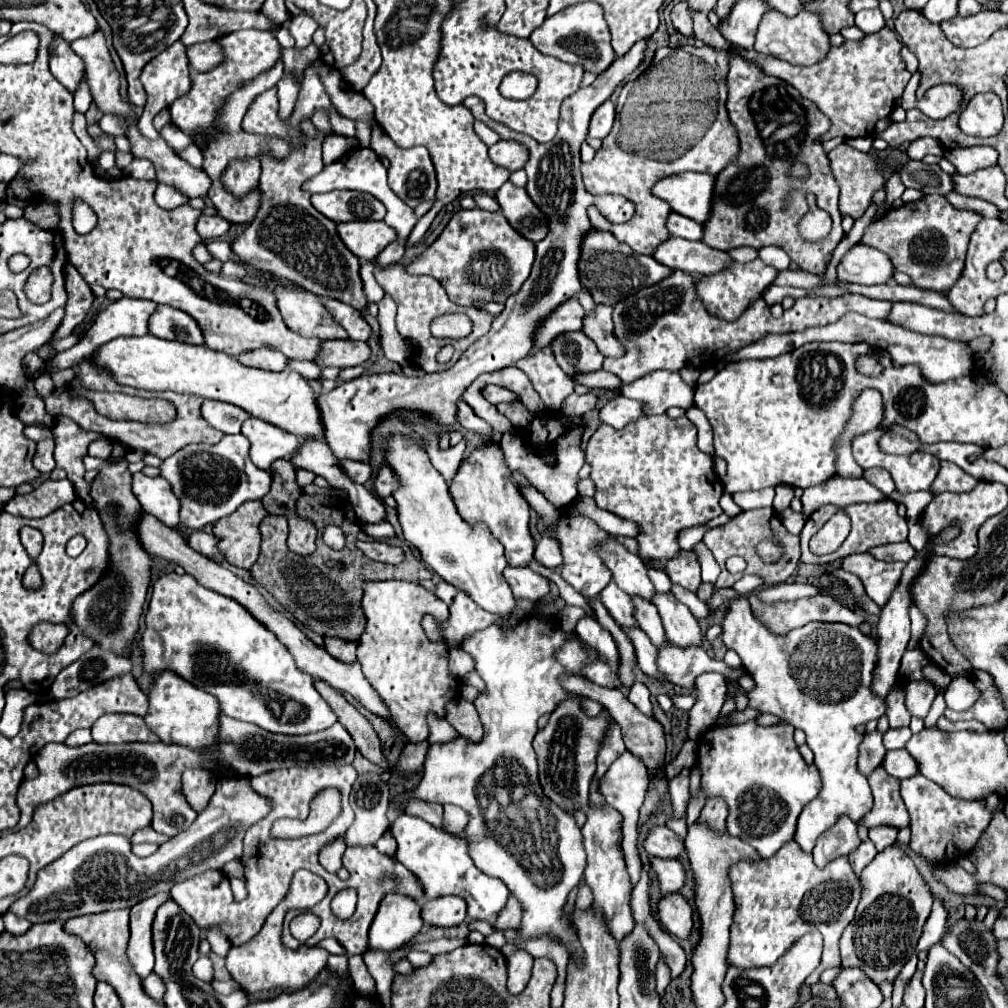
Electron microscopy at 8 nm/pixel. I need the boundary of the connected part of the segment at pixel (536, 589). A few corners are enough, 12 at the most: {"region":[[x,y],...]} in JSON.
{"region":[[507,566],[503,574],[515,598],[539,602],[549,580],[527,566]]}

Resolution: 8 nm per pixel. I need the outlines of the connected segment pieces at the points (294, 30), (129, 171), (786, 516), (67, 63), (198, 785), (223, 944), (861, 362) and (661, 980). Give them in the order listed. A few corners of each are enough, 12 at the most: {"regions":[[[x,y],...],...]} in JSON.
{"regions":[[[291,16],[282,24],[296,48],[310,43],[319,24],[311,16]],[[135,158],[125,170],[127,176],[155,178],[153,164]],[[791,508],[779,512],[783,526],[791,534],[799,534],[805,516]],[[61,36],[51,48],[51,74],[71,94],[85,62]],[[203,768],[182,774],[183,794],[202,812],[216,788],[216,778]],[[221,928],[205,930],[211,950],[227,956],[229,940]],[[873,354],[861,356],[857,368],[865,376],[877,376],[881,364]],[[665,958],[657,964],[657,990],[661,996],[671,982],[671,972]]]}

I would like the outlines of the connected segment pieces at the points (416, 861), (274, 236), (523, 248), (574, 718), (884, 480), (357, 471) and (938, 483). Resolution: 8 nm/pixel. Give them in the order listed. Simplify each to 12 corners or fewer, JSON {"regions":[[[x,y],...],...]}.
{"regions":[[[401,814],[390,828],[397,858],[425,900],[467,902],[493,918],[509,890],[477,870],[465,836]],[[321,142],[261,162],[263,200],[231,242],[249,266],[365,308],[359,260],[303,184]],[[459,210],[407,266],[475,308],[515,294],[535,244],[501,212]],[[565,702],[533,748],[545,794],[571,814],[589,786],[607,710]],[[881,468],[863,474],[869,484],[889,496],[895,486],[891,474]],[[341,460],[341,470],[357,484],[371,478],[367,462]],[[951,462],[931,486],[933,494],[969,492],[977,486],[971,474]]]}

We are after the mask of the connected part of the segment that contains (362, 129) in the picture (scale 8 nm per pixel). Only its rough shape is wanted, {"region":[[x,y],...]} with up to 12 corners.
{"region":[[363,122],[357,126],[359,146],[371,148],[371,130]]}

